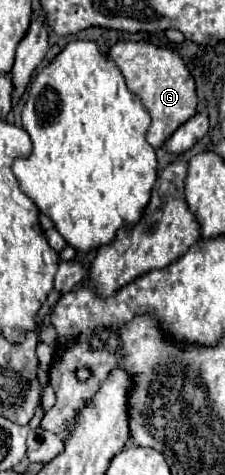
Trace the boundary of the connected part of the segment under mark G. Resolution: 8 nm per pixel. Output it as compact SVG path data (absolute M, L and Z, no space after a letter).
M120 41L110 47L108 59L112 59L118 65L130 93L134 93L144 103L144 107L152 117L152 125L146 131L146 141L154 149L162 147L166 139L170 139L172 133L196 113L194 77L186 69L182 57L176 51L160 49L146 41L138 41L138 43Z

